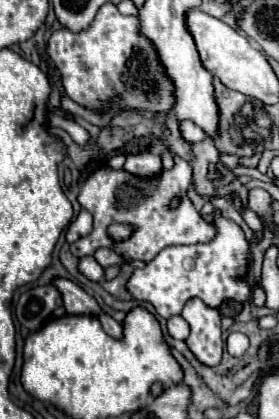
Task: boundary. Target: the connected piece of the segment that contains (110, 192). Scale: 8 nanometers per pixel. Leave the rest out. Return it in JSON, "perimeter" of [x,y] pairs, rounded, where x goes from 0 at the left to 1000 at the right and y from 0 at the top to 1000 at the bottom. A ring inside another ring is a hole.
{"perimeter":[[[624,370],[616,403],[581,403],[559,422],[487,422],[452,403],[401,403],[387,394],[344,403],[301,432],[280,461],[280,484],[337,518],[337,547],[315,566],[294,566],[272,580],[258,580],[251,599],[272,613],[308,613],[337,609],[337,599],[358,589],[387,589],[430,604],[437,613],[502,618],[530,628],[602,585],[681,585],[681,580],[760,575],[760,566],[774,566],[774,542],[731,527],[731,518],[695,499],[674,470],[681,437],[688,437],[688,399],[645,370]],[[624,475],[645,475],[631,494],[616,494]],[[409,532],[473,537],[480,542],[473,561],[444,575],[401,570],[387,542]]]}

